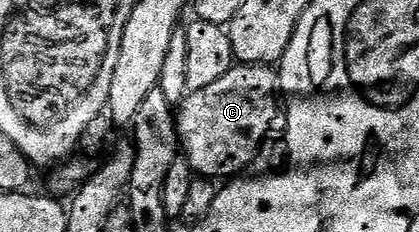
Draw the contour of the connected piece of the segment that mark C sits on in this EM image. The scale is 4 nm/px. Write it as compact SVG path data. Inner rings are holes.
M236 65L213 85L190 92L177 107L177 122L181 155L192 172L216 181L242 176L258 157L267 134L287 126L279 99L279 76L271 65Z

